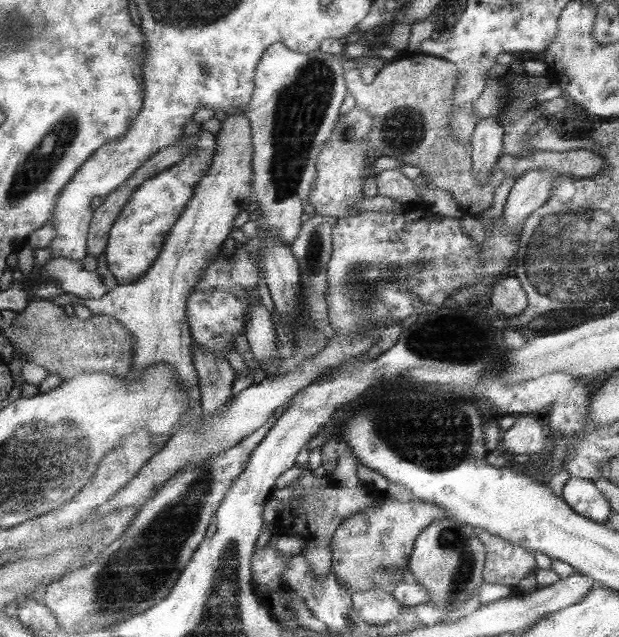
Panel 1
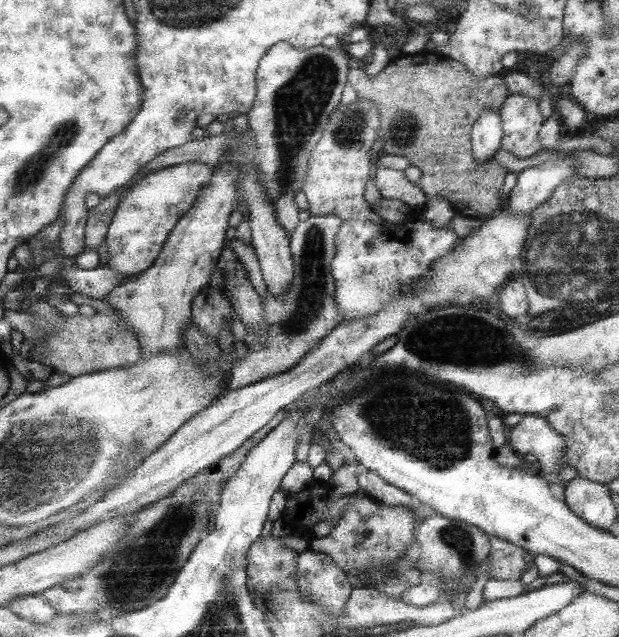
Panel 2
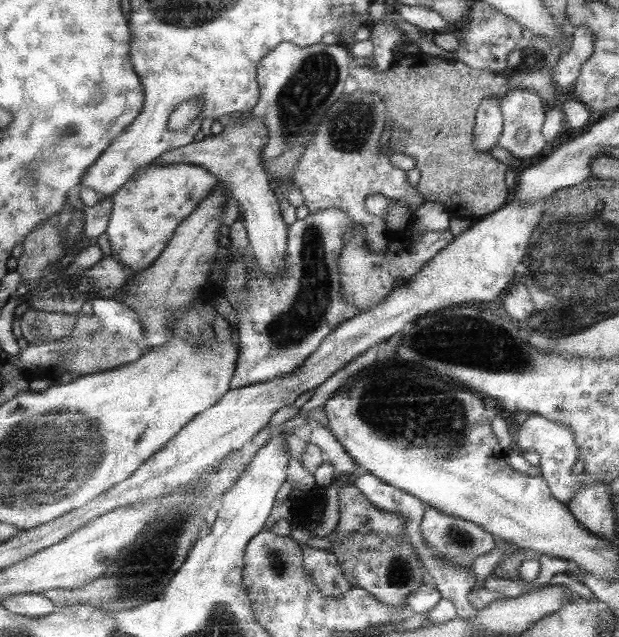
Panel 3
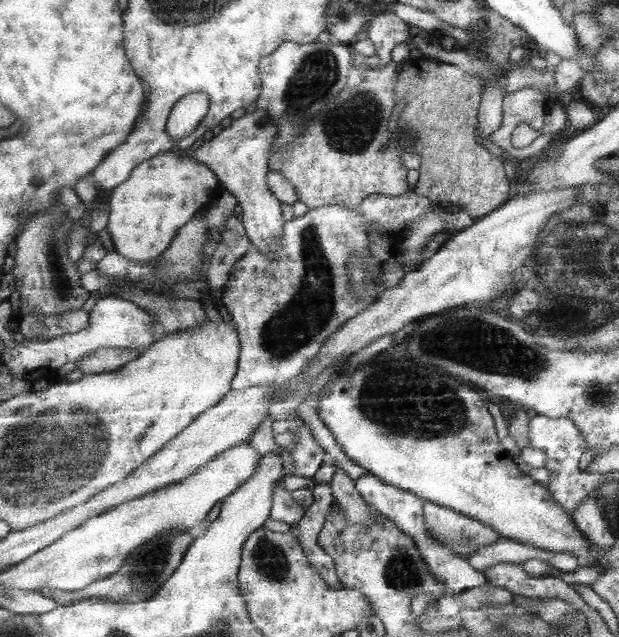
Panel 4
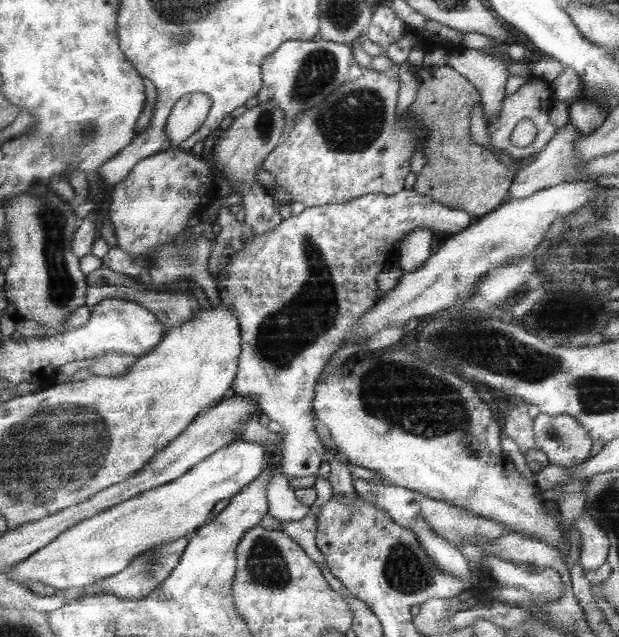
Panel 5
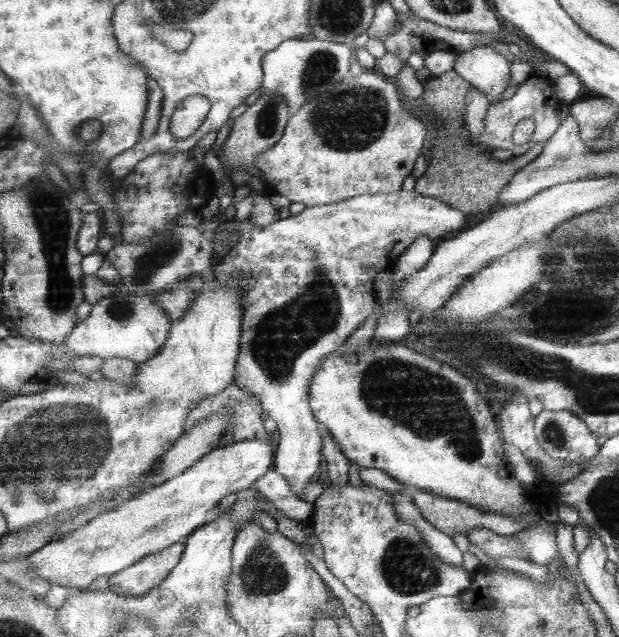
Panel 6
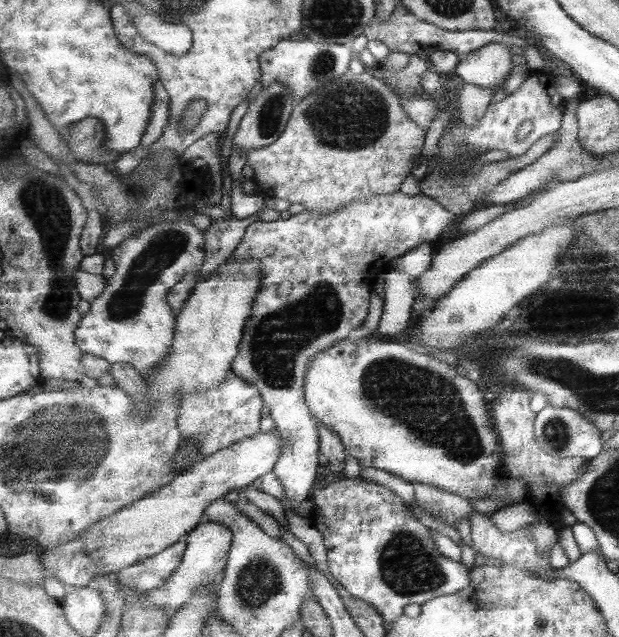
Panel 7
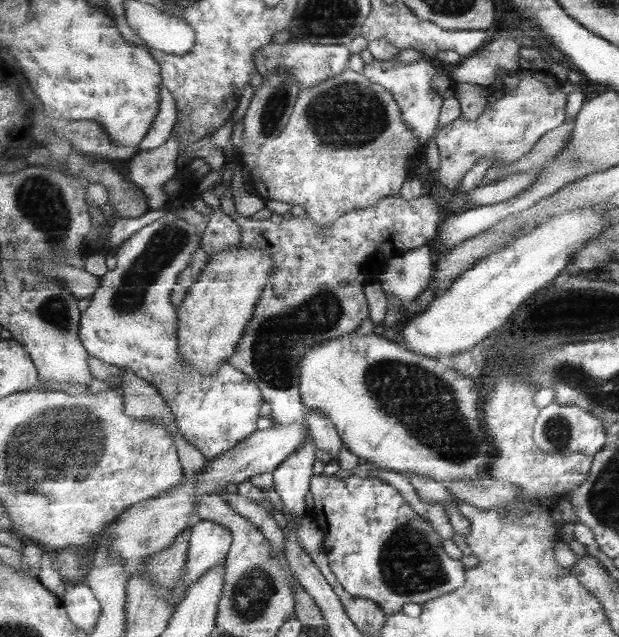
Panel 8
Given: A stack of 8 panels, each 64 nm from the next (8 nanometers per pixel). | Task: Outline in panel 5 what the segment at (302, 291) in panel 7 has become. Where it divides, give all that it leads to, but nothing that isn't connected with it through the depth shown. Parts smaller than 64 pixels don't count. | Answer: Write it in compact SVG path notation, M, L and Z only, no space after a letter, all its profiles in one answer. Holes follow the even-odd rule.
M403 190L395 196L371 194L355 198L349 204L305 208L299 216L285 220L279 228L263 236L255 234L251 226L245 224L251 242L225 268L219 284L219 300L229 302L241 322L243 356L233 390L237 396L253 396L253 400L259 402L261 412L267 414L271 422L281 424L283 444L277 452L281 474L287 474L289 478L319 474L327 446L311 416L317 384L321 384L321 372L325 372L331 354L335 354L345 344L349 332L353 332L357 324L377 308L381 298L379 276L385 272L389 258L399 252L401 244L417 228L433 228L437 238L445 238L449 234L457 236L465 232L473 226L471 222L469 212L453 210L415 190Z

